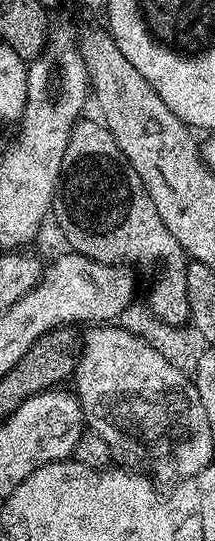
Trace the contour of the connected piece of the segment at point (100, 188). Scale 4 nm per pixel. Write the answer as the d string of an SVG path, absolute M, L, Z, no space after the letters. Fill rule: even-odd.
M79 119L68 137L53 218L58 218L58 227L66 234L70 246L67 248L75 255L111 265L159 263L162 276L150 291L148 311L168 326L181 327L190 317L186 296L188 256L176 237L168 233L164 221L160 221L144 181L140 181L124 153L120 153L120 145L116 145L106 124L94 119Z

